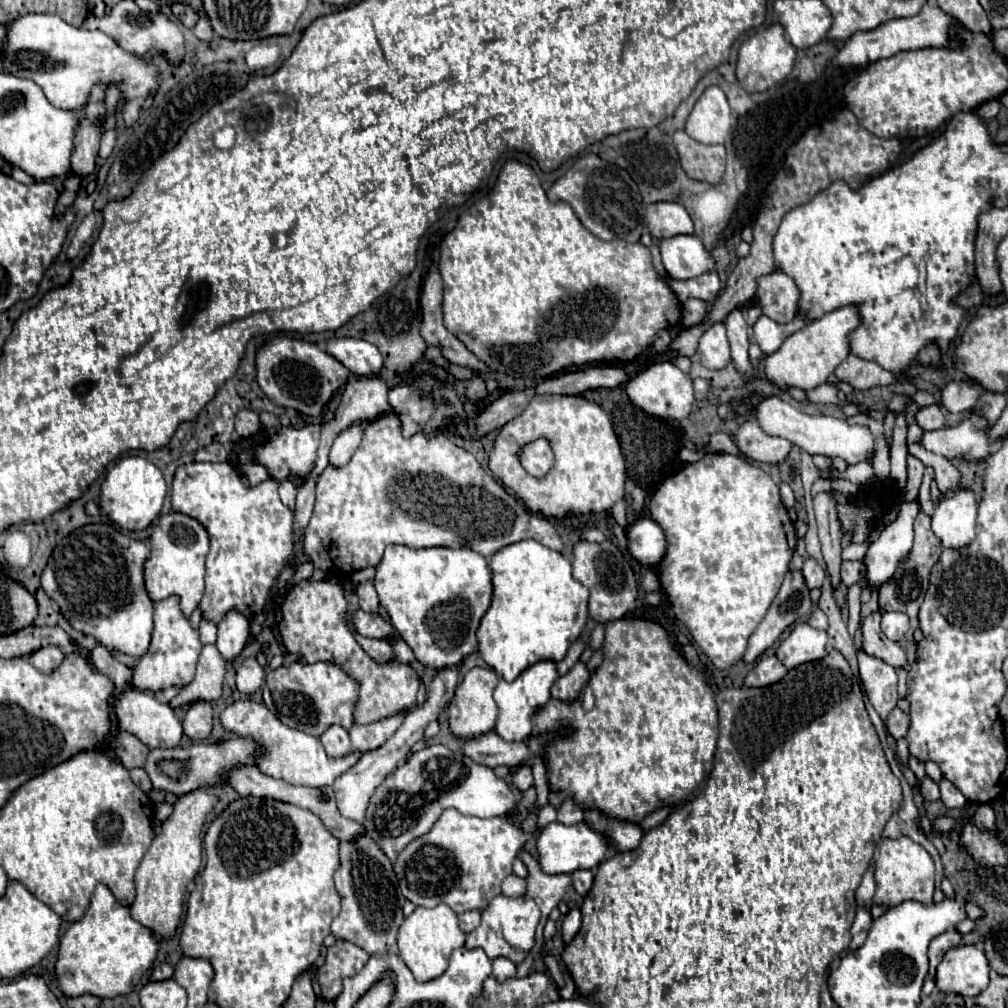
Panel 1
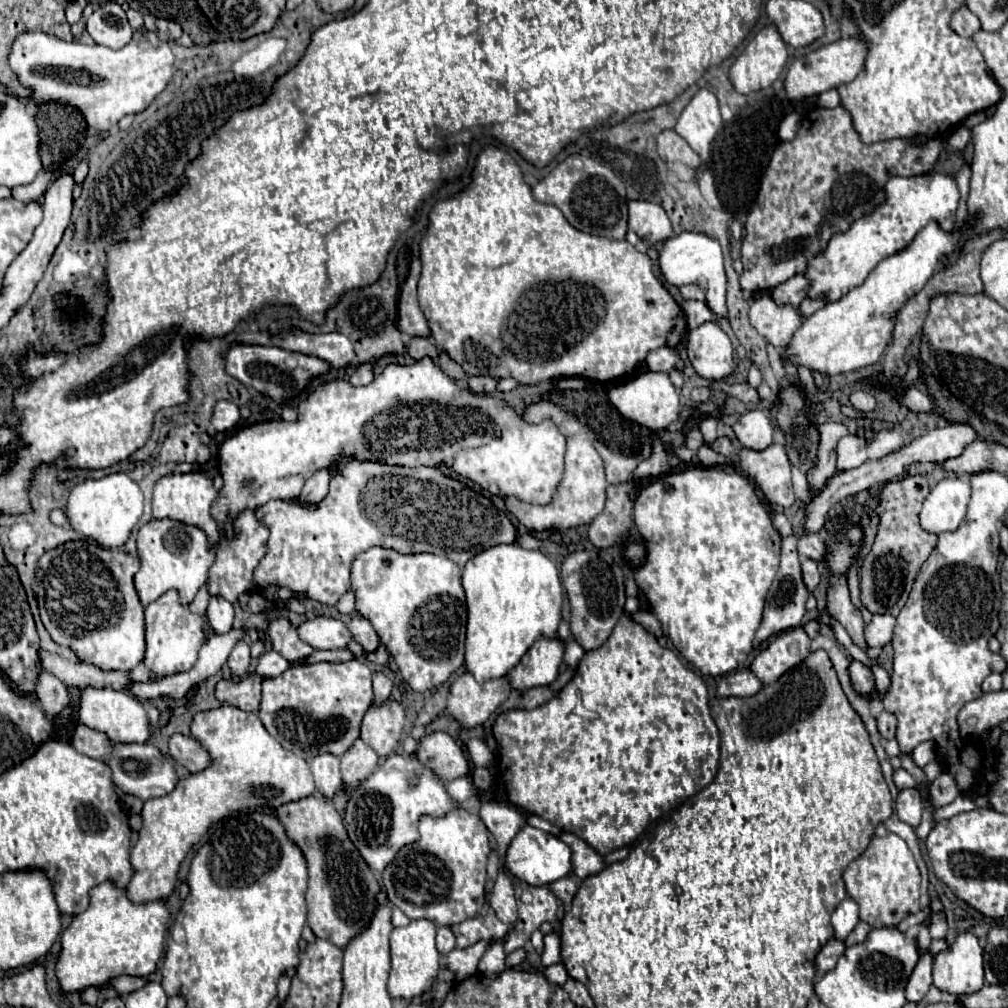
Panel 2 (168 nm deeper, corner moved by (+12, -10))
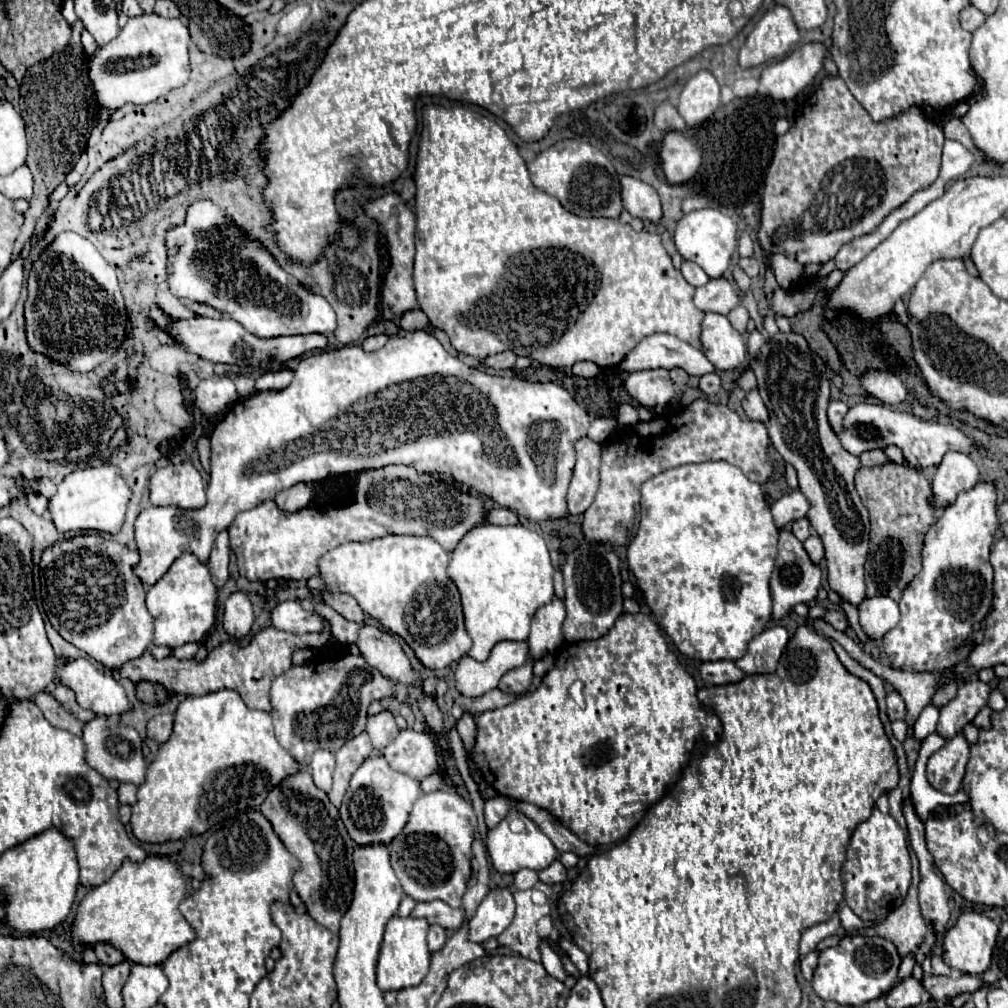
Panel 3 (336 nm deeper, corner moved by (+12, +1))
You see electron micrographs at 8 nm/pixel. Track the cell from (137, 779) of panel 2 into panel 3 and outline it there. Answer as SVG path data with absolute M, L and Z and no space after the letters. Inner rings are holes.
M97 716L95 720L87 722L83 726L81 740L85 744L85 760L91 768L95 768L103 778L119 780L119 782L131 782L131 784L143 784L147 764L141 754L141 740L135 728L125 726L117 718L105 718Z

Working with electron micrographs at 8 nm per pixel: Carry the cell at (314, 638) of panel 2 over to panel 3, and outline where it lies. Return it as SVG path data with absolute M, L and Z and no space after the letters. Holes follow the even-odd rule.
M279 602L271 610L271 626L291 634L305 632L321 632L323 618L317 612L307 612L299 606L299 602Z

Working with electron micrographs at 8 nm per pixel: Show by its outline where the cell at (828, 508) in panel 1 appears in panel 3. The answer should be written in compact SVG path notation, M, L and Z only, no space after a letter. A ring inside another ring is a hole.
M831 400L829 402L829 412L827 412L827 416L829 416L829 422L831 422L831 426L833 426L833 430L839 434L843 428L841 428L841 420L843 420L843 416L845 416L845 412L849 410L849 406L845 404L845 402L841 402L841 400Z

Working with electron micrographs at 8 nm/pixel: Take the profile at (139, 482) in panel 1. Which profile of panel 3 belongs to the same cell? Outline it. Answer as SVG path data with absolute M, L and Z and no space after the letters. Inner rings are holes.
M115 466L87 468L69 474L63 482L57 484L57 492L49 498L49 514L55 528L63 534L75 530L99 530L117 534L121 530L129 498L131 490Z

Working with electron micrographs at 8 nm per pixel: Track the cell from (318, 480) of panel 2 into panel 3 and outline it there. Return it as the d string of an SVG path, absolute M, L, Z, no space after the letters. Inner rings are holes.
M295 484L295 486L279 492L275 496L275 504L279 504L279 508L283 508L285 512L297 512L309 504L311 496L313 496L313 486Z

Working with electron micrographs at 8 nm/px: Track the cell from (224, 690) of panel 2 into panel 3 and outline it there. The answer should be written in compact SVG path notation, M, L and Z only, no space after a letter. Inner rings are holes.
M325 620L325 624L327 624L327 628L323 632L301 634L301 636L281 632L281 630L275 630L275 628L269 626L269 628L259 630L247 644L239 644L239 642L219 644L217 648L213 648L209 652L209 656L203 662L175 660L171 656L167 656L163 660L157 660L151 652L145 652L141 658L123 664L119 668L119 674L129 678L135 684L141 682L141 680L149 680L149 682L161 684L167 692L173 690L175 694L185 694L185 696L187 694L189 696L201 696L201 694L215 692L219 688L231 688L231 690L237 690L243 696L243 702L249 708L257 708L257 710L263 710L263 712L271 714L271 700L269 700L271 680L275 680L275 676L279 676L281 672L287 672L291 668L291 664L293 664L291 658L297 650L321 648L333 638L327 620Z

